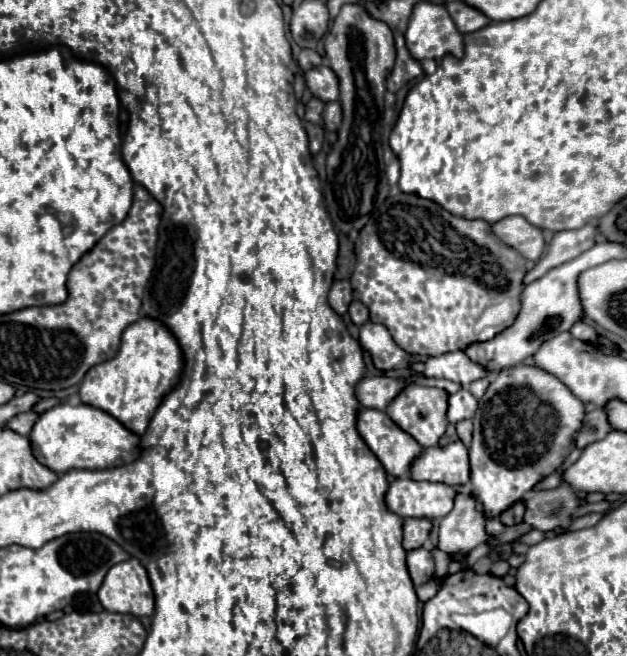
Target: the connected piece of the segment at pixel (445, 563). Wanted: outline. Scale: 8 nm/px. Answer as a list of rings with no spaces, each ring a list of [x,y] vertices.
[[[433,548],[431,552],[433,552],[433,558],[435,558],[435,566],[437,566],[435,576],[437,576],[439,580],[443,580],[443,578],[449,574],[449,572],[447,572],[447,568],[449,568],[451,556],[449,556],[449,554],[445,554],[445,552],[441,552],[439,548]]]

